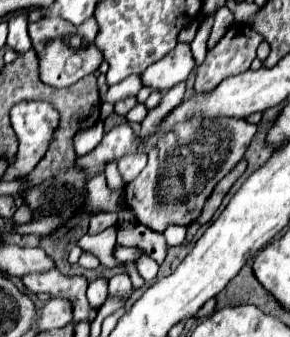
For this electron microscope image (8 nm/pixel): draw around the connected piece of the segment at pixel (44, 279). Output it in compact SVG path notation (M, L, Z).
M52 269L40 275L26 275L24 285L32 293L50 293L52 297L70 301L74 307L76 321L84 321L84 319L92 321L96 317L96 311L86 301L88 281L84 275L64 275L58 269Z

